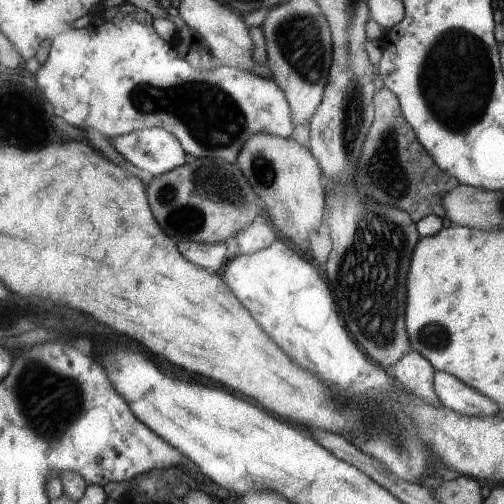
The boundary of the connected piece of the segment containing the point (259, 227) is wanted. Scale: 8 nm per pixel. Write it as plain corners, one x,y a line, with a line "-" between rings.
260,217
258,221
254,221
254,224
238,232
233,239
236,253
252,254
252,252
270,248
278,239
278,234
265,217

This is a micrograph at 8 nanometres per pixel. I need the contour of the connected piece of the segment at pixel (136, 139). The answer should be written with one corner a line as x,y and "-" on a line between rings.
162,128
141,129
112,139
112,142
118,150
118,158
150,172
153,177
186,163
184,146

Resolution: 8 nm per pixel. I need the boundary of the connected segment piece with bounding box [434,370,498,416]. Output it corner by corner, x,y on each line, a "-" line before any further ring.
434,371
434,390
442,405
460,414
490,416
498,412
498,406
488,396
447,372

